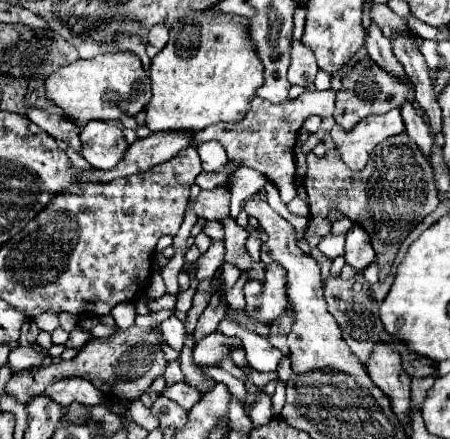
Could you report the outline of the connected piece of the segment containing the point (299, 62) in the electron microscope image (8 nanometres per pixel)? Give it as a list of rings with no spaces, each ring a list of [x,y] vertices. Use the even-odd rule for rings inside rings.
[[[293,41],[291,43],[291,67],[289,67],[289,81],[293,85],[301,85],[301,87],[309,87],[315,81],[315,73],[317,73],[317,63],[315,63],[315,55],[311,49],[307,49],[301,41]]]

